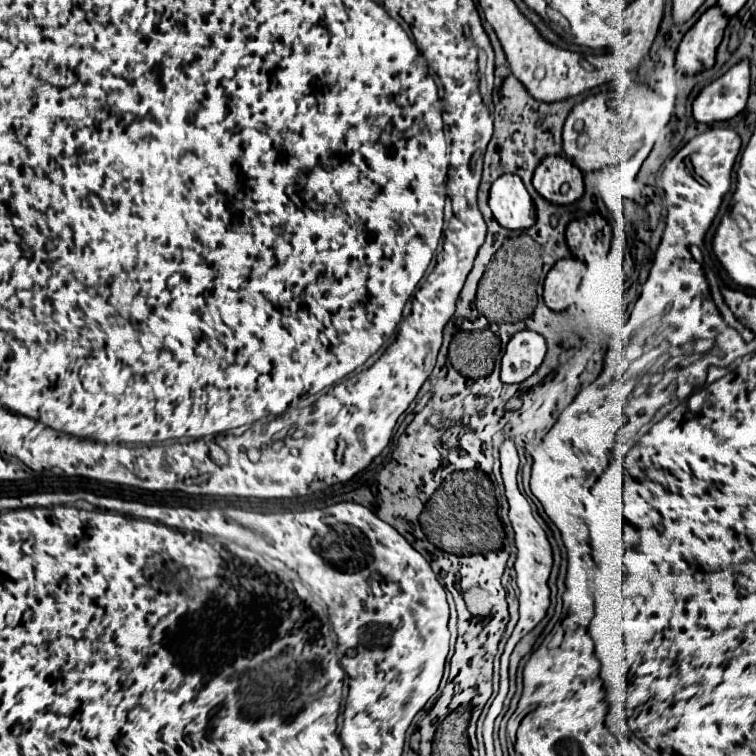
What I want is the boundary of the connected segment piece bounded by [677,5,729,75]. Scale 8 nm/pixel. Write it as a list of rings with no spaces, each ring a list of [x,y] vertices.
[[[719,5],[709,7],[681,39],[681,45],[677,49],[677,69],[693,75],[701,69],[711,67],[715,63],[715,49],[723,39],[727,21],[729,19],[719,9]]]

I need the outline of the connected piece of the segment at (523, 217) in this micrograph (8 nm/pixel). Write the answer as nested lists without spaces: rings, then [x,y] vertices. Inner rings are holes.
[[[511,173],[501,175],[491,185],[489,207],[495,219],[505,229],[527,229],[535,223],[535,217],[537,217],[537,209],[521,177]]]

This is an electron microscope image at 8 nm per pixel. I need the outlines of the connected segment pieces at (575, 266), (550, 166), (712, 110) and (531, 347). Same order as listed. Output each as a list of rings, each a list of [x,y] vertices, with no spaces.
[[[565,257],[565,259],[559,259],[547,273],[543,297],[545,297],[545,303],[549,309],[563,311],[571,303],[575,303],[575,293],[581,283],[579,279],[583,277],[583,275],[579,275],[579,271],[581,271],[579,263],[583,267],[583,261]]]
[[[547,155],[535,169],[533,185],[551,203],[569,205],[583,195],[583,173],[565,155]]]
[[[749,59],[733,65],[725,75],[711,81],[693,101],[693,117],[701,123],[727,121],[745,109],[749,97]]]
[[[529,329],[515,333],[501,359],[501,381],[521,383],[533,375],[545,357],[545,339]]]

